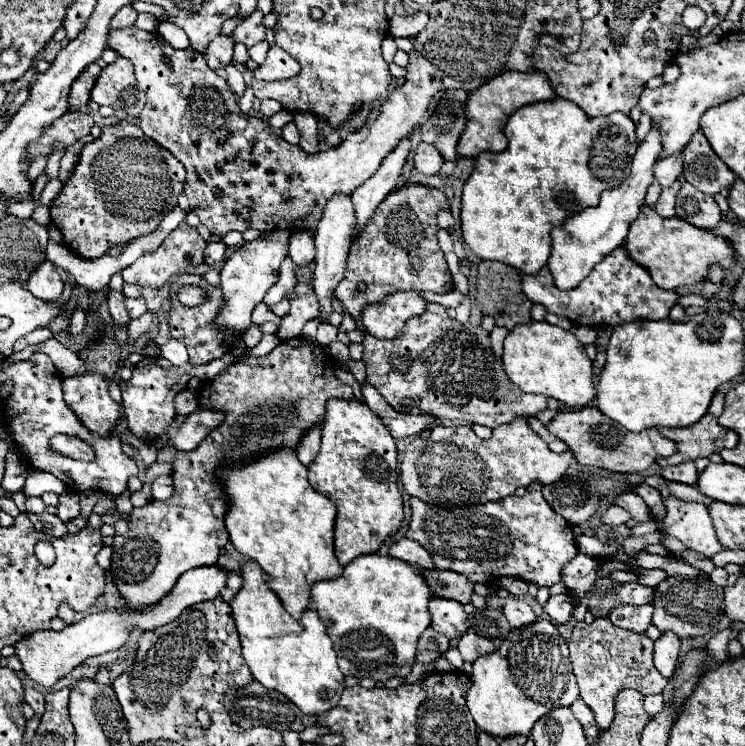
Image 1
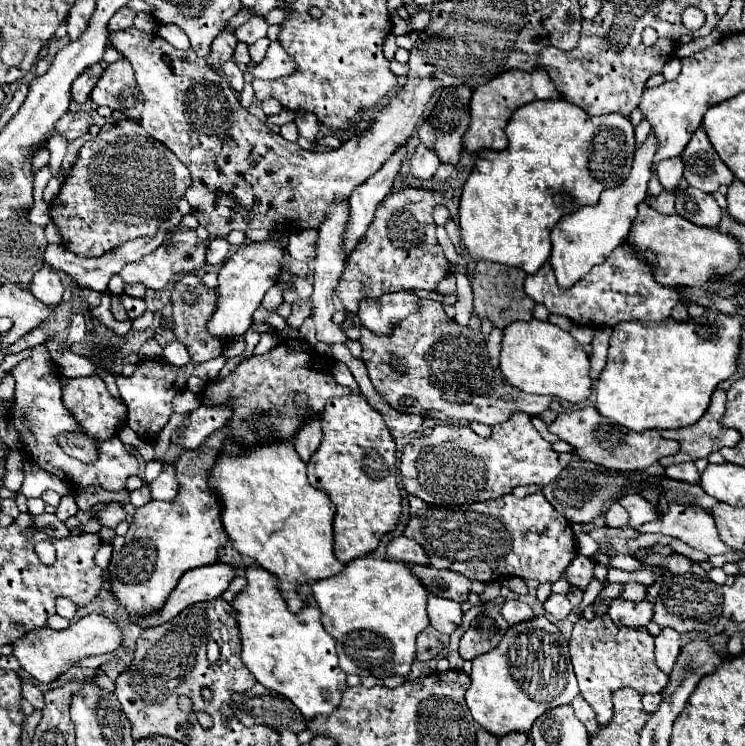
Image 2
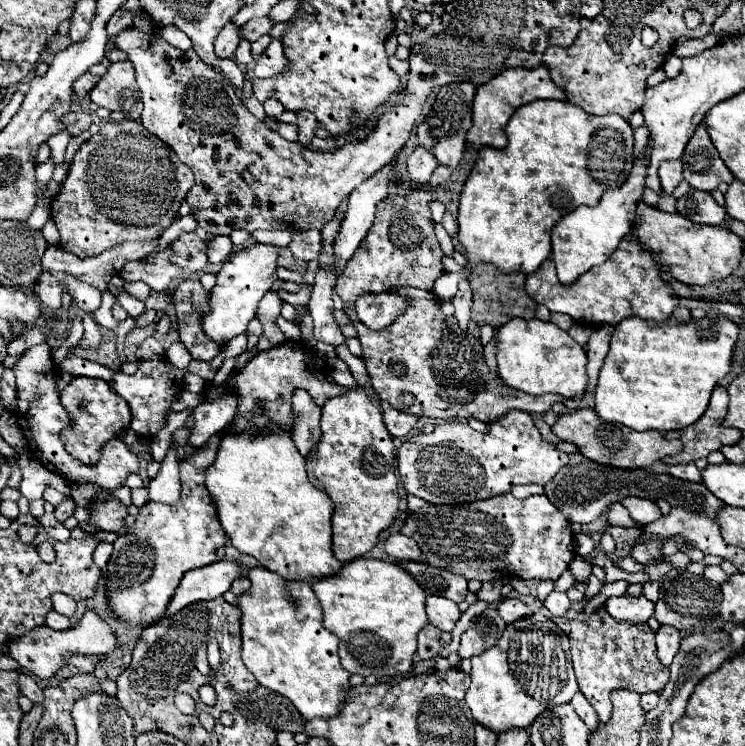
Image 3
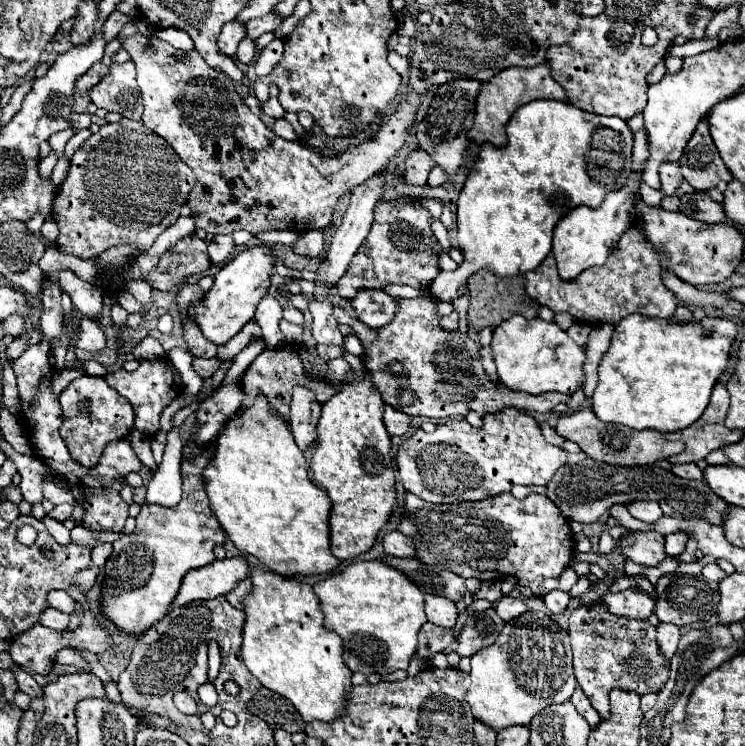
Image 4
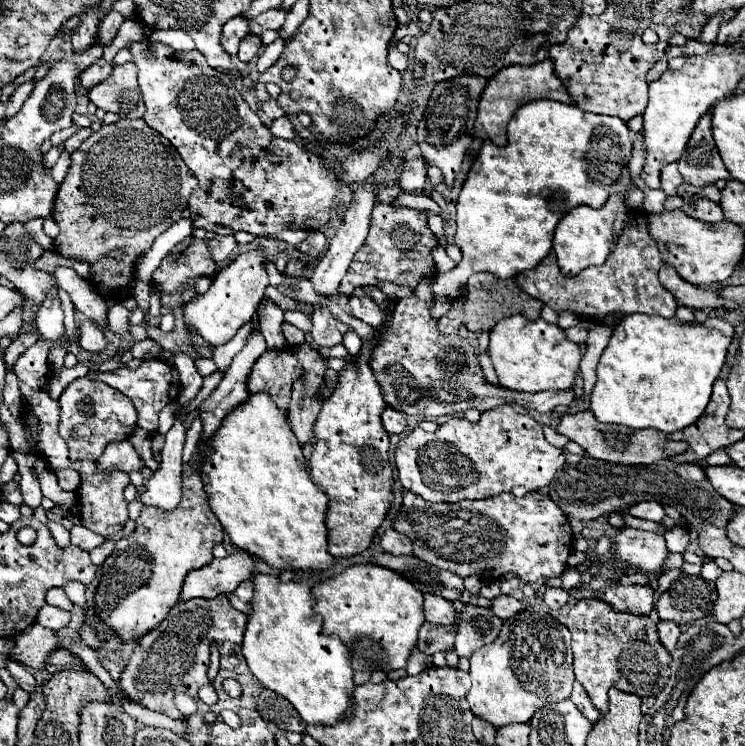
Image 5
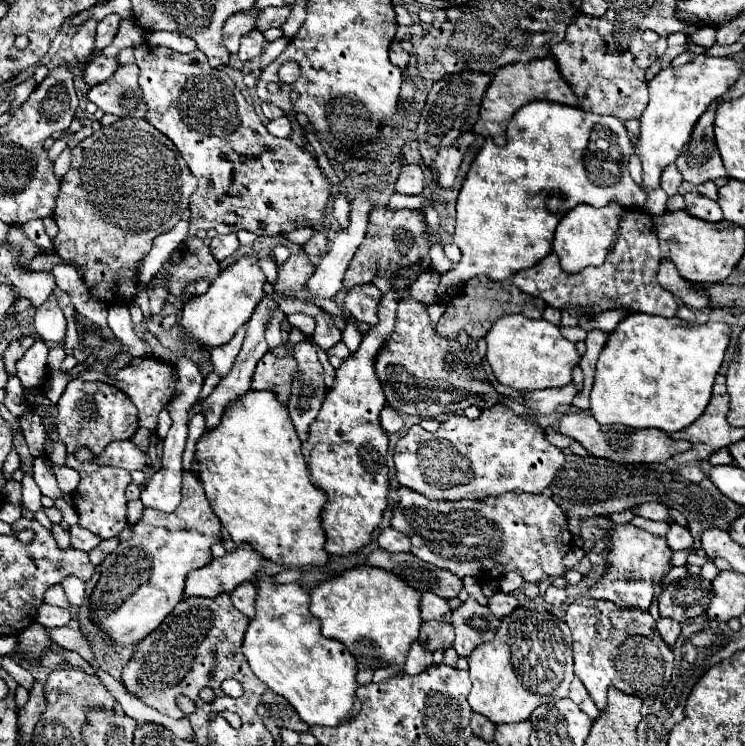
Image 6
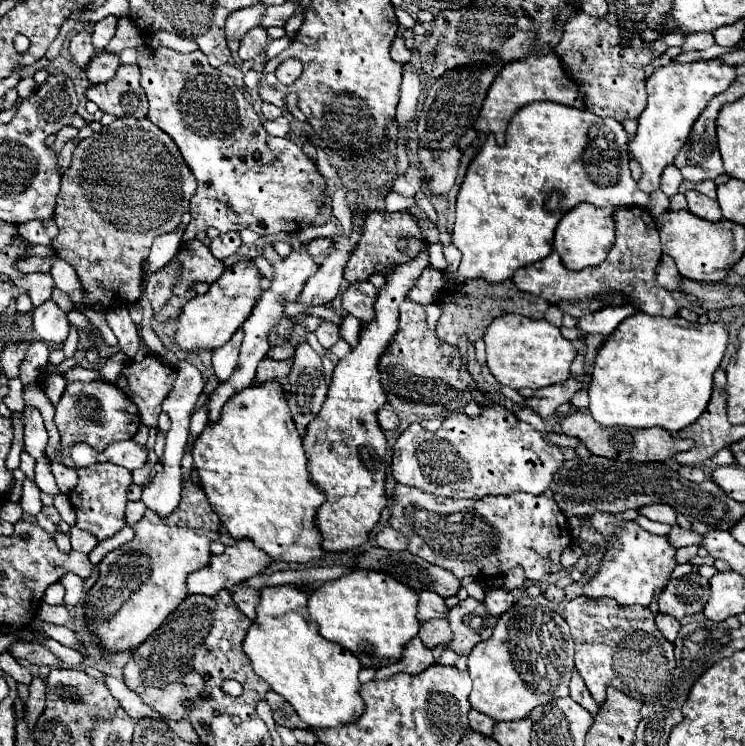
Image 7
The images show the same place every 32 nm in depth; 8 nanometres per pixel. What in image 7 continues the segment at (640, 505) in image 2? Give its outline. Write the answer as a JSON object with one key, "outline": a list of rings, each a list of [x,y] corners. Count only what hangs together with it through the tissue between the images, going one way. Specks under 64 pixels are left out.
{"outline":[[[648,504],[642,510],[638,510],[642,516],[656,520],[656,522],[664,522],[664,524],[676,524],[676,510],[666,506],[666,504]]]}

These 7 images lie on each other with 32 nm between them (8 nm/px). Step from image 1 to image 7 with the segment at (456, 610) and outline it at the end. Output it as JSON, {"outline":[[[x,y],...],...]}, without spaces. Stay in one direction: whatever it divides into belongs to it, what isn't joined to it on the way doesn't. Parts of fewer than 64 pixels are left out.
{"outline":[[[420,592],[418,602],[418,620],[432,620],[432,618],[448,618],[448,608],[444,604],[442,596],[436,596],[436,592]]]}

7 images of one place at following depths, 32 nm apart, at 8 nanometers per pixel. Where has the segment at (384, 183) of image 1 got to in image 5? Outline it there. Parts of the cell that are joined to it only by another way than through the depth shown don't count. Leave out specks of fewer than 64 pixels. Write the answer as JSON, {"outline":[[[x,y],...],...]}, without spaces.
{"outline":[[[364,184],[364,186],[358,186],[358,188],[354,190],[352,202],[350,202],[348,210],[344,212],[342,226],[336,230],[336,234],[334,234],[332,240],[328,242],[328,250],[326,250],[326,254],[322,256],[320,264],[314,268],[312,284],[314,284],[314,290],[320,292],[322,296],[334,296],[334,294],[338,292],[340,280],[342,280],[342,276],[346,274],[348,264],[352,262],[352,256],[354,256],[356,250],[364,244],[364,240],[366,240],[366,236],[368,236],[368,230],[370,230],[372,208],[374,208],[374,204],[376,204],[376,194],[378,194],[378,188],[376,188],[374,184]]]}

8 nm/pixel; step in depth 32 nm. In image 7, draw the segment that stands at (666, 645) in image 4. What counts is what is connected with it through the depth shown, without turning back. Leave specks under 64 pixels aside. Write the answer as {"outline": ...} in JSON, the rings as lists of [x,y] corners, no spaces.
{"outline":[[[658,614],[658,616],[656,616],[656,626],[658,626],[658,630],[662,632],[662,636],[664,636],[668,642],[674,642],[674,640],[676,640],[678,630],[680,630],[680,622],[678,622],[678,620],[674,620],[672,616]]]}

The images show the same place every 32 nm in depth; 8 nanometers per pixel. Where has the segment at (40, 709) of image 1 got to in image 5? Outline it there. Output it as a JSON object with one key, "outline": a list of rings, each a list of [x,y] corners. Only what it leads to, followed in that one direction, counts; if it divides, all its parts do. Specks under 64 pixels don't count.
{"outline":[[[10,660],[6,668],[10,670],[10,674],[14,676],[14,680],[18,682],[18,686],[20,686],[22,690],[26,690],[28,694],[34,694],[34,692],[36,692],[36,680],[34,680],[34,676],[32,676],[24,666],[20,666],[18,662]]]}

